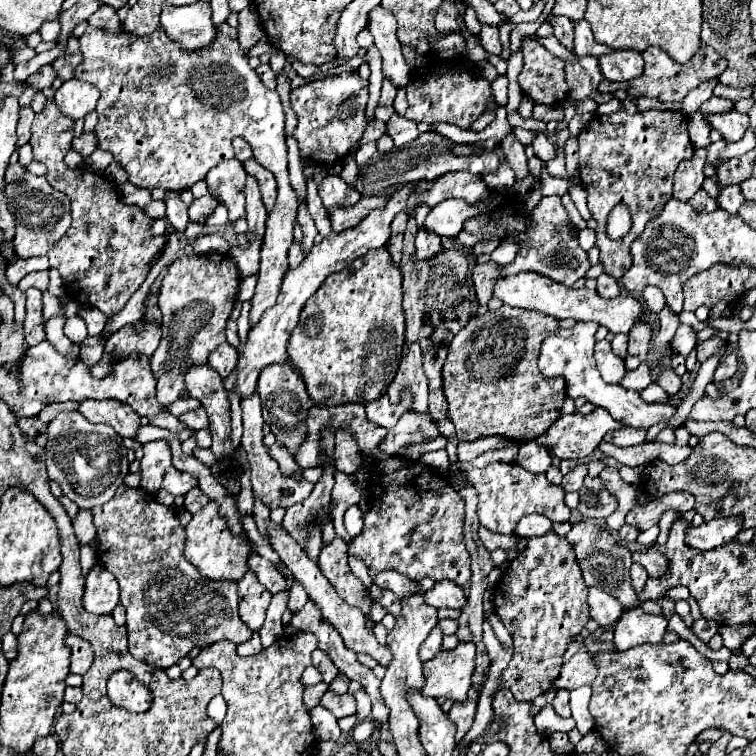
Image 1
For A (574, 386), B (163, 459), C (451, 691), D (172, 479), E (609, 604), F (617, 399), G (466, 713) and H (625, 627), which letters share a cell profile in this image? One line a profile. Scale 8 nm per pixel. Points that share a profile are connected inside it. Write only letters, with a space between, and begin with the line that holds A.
A F
B
C
D
E
G
H

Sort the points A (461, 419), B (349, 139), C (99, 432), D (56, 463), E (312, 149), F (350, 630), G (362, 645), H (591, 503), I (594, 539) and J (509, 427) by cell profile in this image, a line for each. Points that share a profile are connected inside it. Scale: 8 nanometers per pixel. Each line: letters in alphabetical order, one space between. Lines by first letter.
A J
B E
C D
F G
H
I

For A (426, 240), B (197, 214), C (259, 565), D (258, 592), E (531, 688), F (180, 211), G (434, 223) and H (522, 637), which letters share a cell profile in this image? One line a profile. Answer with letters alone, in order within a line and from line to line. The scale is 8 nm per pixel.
A
B
C
D
E H
F
G

